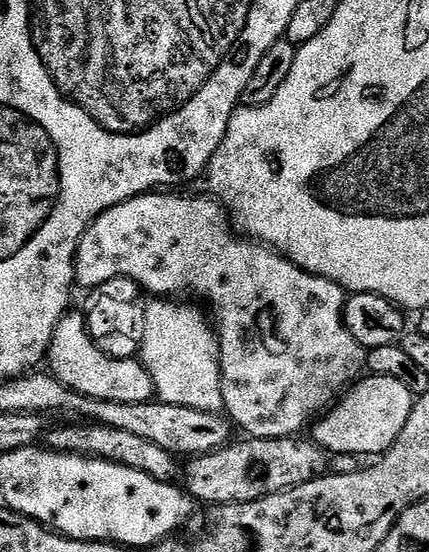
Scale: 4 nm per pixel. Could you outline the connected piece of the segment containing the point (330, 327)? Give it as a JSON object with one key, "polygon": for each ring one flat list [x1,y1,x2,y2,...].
{"polygon":[[152,191,139,197,130,197,119,205,107,209,92,221,80,239,75,252,75,283,83,291,101,287,101,283,109,283,109,279,128,277,139,284,144,294,154,295,159,299,179,299,182,293,196,293,211,304,210,316,213,318,213,328,219,339,219,386,223,396,223,408,226,416,236,426,244,429,247,437,295,437,303,428,312,424,316,415,322,414,328,407,336,404,337,398,364,372,367,364,367,350,349,331,343,322,343,307,345,291,329,279,313,275,301,267,297,267,288,257,282,257,270,245,262,244,254,239,244,239,233,228,226,209,210,196,182,197,179,191]]}

